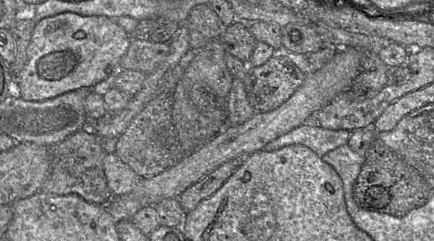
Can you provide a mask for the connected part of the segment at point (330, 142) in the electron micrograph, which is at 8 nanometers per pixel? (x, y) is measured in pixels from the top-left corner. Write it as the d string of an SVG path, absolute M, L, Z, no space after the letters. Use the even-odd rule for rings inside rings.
M306 122L270 141L263 149L274 151L288 145L304 145L323 157L339 146L348 144L349 136L348 130L326 129L313 122Z

